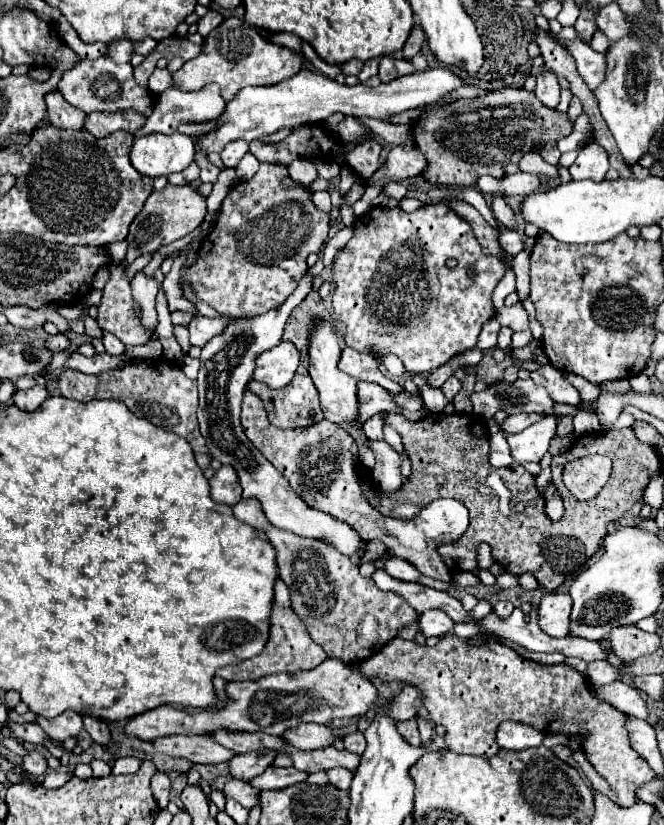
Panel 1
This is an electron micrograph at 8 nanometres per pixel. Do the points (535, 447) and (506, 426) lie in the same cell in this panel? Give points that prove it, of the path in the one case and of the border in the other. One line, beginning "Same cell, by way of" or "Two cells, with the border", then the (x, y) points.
Two cells, with the border (505, 433), (515, 434), (521, 432), (522, 430), (528, 428), (528, 426), (534, 425), (536, 422), (543, 420), (543, 417)

